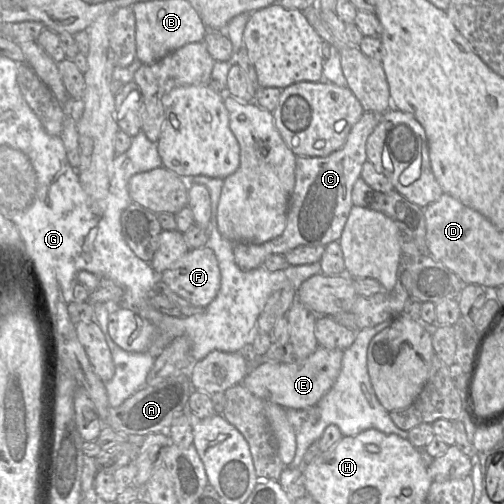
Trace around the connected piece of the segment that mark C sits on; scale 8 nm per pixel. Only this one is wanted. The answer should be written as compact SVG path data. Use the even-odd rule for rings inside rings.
M364 111L352 127L345 144L326 157L296 157L295 186L287 208L287 224L284 232L263 244L234 243L235 262L241 270L249 271L263 266L271 254L285 255L299 246L327 246L339 241L352 203L352 189L361 177L363 164L368 160L366 142L382 119L383 113Z

